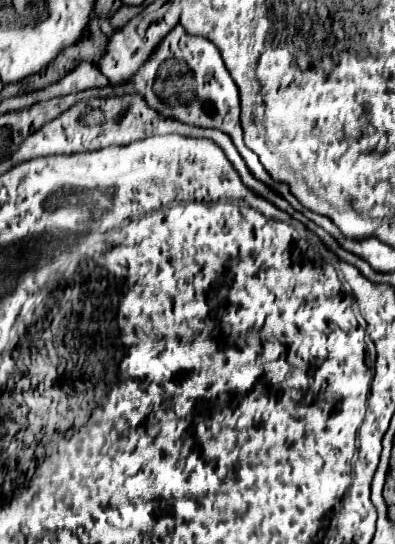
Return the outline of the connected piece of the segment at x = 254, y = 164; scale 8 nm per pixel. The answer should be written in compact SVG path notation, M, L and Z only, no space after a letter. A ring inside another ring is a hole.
M176 24L164 36L164 40L158 44L158 48L154 48L154 52L146 60L146 64L126 82L126 88L140 90L140 94L144 94L144 100L152 108L160 110L160 114L164 114L164 116L176 118L180 122L186 122L186 124L192 124L198 128L216 128L216 130L228 132L234 146L238 148L240 156L244 158L248 170L254 174L254 178L258 178L260 182L264 182L266 186L276 190L282 198L292 196L290 190L286 188L286 184L280 184L280 182L274 182L272 178L268 178L268 174L264 172L264 168L256 156L242 154L242 148L246 148L246 146L244 146L242 128L240 128L238 90L220 58L218 48L208 38L190 36L190 34L186 34L186 30L180 24ZM158 58L160 58L160 66L156 66ZM158 70L160 70L160 80L158 80ZM156 82L160 82L160 90L156 90Z

